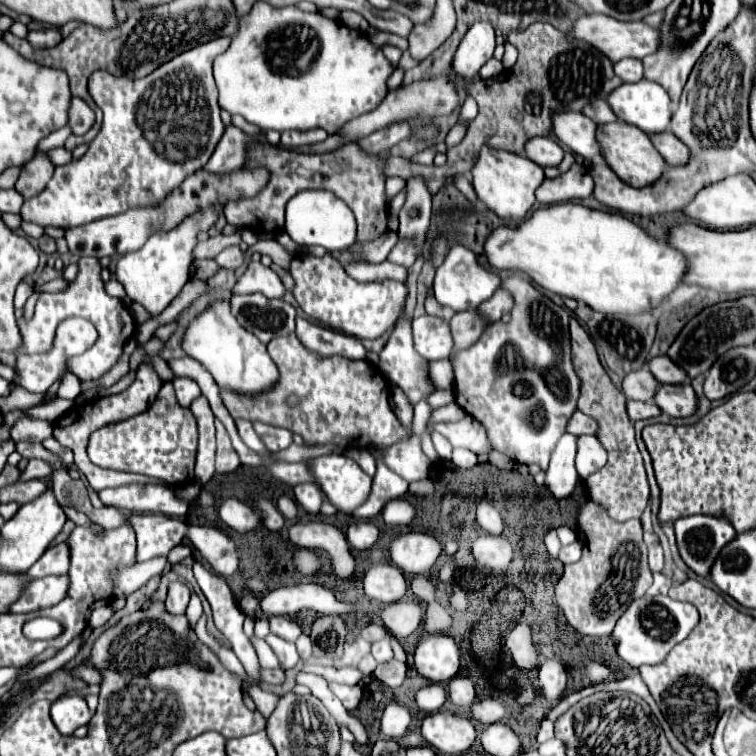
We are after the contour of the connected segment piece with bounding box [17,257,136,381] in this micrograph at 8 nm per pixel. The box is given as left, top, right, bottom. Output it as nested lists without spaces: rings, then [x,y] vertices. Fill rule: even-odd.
[[[82,257],[78,261],[78,277],[64,291],[58,291],[58,293],[40,291],[38,301],[36,301],[36,313],[34,313],[32,321],[27,321],[24,318],[17,321],[18,327],[24,335],[24,353],[46,353],[52,349],[54,337],[56,337],[56,327],[64,319],[70,319],[70,317],[88,319],[98,331],[96,343],[86,353],[82,353],[78,357],[70,357],[66,361],[68,371],[74,373],[82,381],[96,379],[96,377],[104,375],[106,371],[110,371],[120,361],[124,343],[136,333],[136,321],[134,321],[130,309],[120,299],[110,297],[106,293],[104,283],[100,279],[100,267],[98,265],[100,265],[98,259]]]

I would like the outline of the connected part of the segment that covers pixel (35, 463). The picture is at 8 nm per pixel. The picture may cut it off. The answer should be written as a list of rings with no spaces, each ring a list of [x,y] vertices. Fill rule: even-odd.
[[[32,459],[20,475],[21,481],[32,479],[48,479],[51,482],[52,468],[42,460]]]

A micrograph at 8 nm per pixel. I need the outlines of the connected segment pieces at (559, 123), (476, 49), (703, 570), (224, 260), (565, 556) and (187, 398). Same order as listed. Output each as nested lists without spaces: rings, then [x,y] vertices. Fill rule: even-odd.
[[[566,113],[556,115],[554,121],[554,135],[566,143],[576,155],[582,155],[586,161],[602,159],[604,151],[596,137],[598,125],[588,119],[584,113]]]
[[[488,21],[474,23],[460,41],[460,47],[454,55],[454,71],[462,79],[474,79],[480,67],[488,59],[492,59],[494,47],[496,47],[496,39],[494,39],[492,23]]]
[[[708,515],[682,517],[674,521],[674,529],[680,557],[704,579],[710,577],[710,569],[720,551],[736,537],[734,527],[726,519]]]
[[[236,245],[226,247],[214,257],[214,261],[224,269],[238,269],[242,265],[242,249]]]
[[[578,541],[562,547],[562,551],[560,551],[560,561],[562,563],[576,563],[580,557],[582,557],[582,547],[580,547]]]
[[[176,377],[176,379],[172,381],[172,385],[174,385],[174,391],[176,391],[176,399],[178,399],[178,403],[180,403],[182,407],[190,407],[190,403],[192,403],[196,397],[200,397],[200,387],[198,387],[198,383],[192,381],[192,379],[188,379],[188,377]]]

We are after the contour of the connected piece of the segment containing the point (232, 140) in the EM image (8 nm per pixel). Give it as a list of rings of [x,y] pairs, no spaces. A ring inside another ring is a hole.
[[[234,125],[226,127],[226,131],[224,131],[212,159],[206,163],[204,171],[214,173],[214,175],[226,175],[226,173],[232,173],[232,169],[240,169],[244,165],[244,145],[254,139],[264,141],[264,135],[246,137]]]

